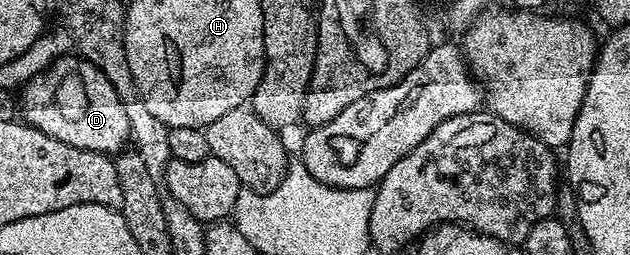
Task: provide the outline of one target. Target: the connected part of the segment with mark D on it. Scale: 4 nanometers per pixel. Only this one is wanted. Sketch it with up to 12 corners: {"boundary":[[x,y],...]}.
{"boundary":[[78,54],[24,84],[22,123],[104,154],[131,127],[109,78]]}

